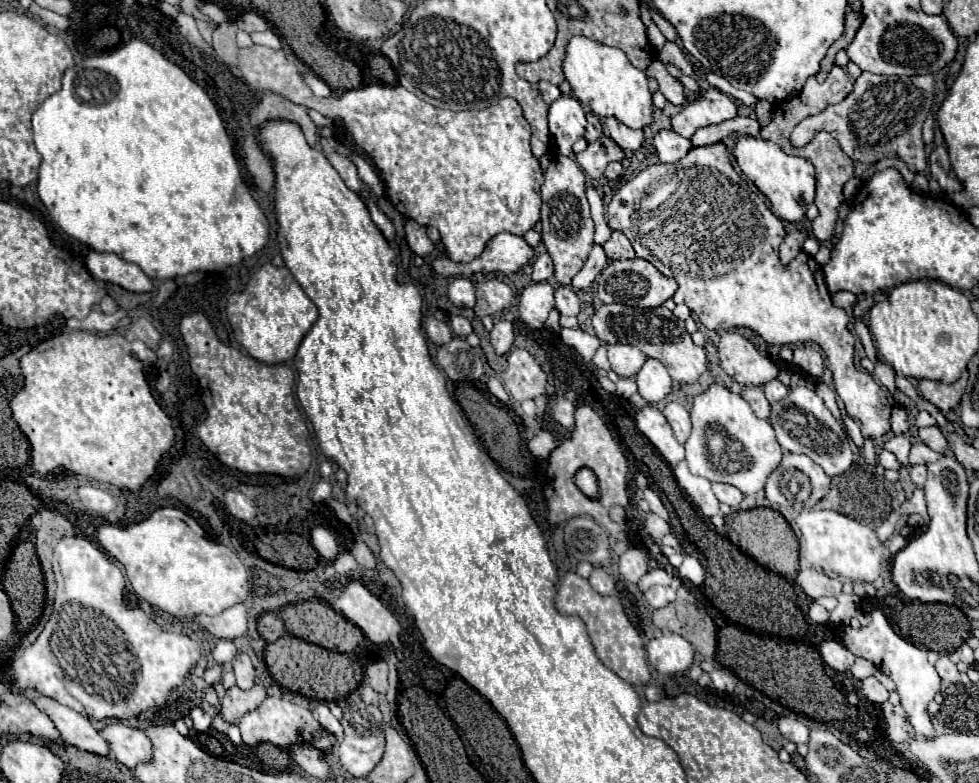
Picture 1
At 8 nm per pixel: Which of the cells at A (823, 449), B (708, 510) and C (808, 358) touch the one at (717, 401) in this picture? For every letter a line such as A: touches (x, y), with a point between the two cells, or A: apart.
A: touches (775, 434)
B: touches (695, 474)
C: apart

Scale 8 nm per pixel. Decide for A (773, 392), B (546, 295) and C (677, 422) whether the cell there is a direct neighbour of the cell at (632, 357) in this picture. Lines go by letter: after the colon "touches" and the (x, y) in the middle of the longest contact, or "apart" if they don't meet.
A: apart
B: apart
C: apart

